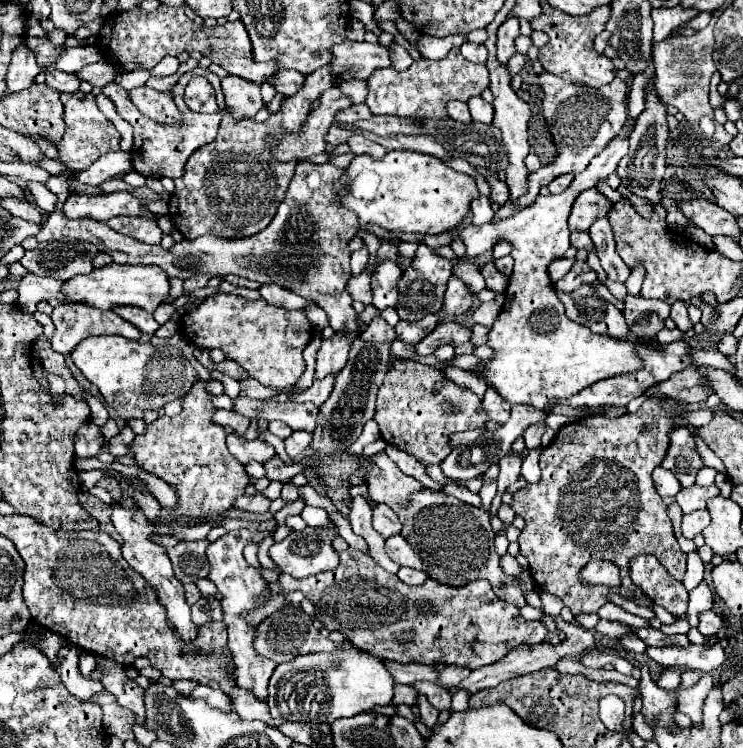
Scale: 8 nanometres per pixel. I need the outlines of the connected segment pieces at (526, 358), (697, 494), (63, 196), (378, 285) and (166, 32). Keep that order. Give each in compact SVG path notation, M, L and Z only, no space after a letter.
M619 134L599 156L591 160L587 170L575 174L575 180L565 192L537 196L533 206L527 206L497 224L469 224L451 234L451 240L461 240L465 244L467 256L471 258L490 250L496 240L513 244L511 256L515 260L515 268L505 292L505 308L491 326L487 342L495 350L495 358L487 360L487 368L479 372L479 376L485 378L487 384L491 384L509 404L531 404L543 410L553 398L571 398L593 382L619 374L633 374L643 368L643 360L631 340L593 334L587 326L571 322L565 316L563 304L559 302L547 272L549 264L557 256L563 256L569 248L571 232L567 218L571 204L583 190L597 186L599 178L613 174L617 162L627 154L627 148L629 136Z
M711 484L707 488L701 488L701 486L685 488L675 498L677 498L677 504L683 508L683 514L691 514L695 510L705 508L705 502L715 496L719 496L719 488L715 484Z
M57 174L57 176L51 176L45 184L53 194L57 194L59 198L59 204L57 204L57 210L63 210L63 204L69 196L69 190L67 190L67 174Z
M385 260L379 264L379 268L373 272L371 290L373 290L373 306L381 312L385 308L397 306L397 282L399 282L401 270L391 262Z
M161 4L153 12L145 12L141 8L133 8L129 12L113 12L103 18L103 26L99 30L99 48L103 50L105 58L111 62L113 60L123 66L123 70L133 72L133 70L153 70L153 66L163 58L163 56L177 56L181 52L191 52L197 50L203 56L211 58L213 64L219 64L225 68L229 74L245 78L249 82L263 82L265 78L271 78L277 72L275 62L265 62L257 64L251 54L251 40L247 36L247 30L241 20L237 22L225 22L217 26L197 26L191 22L183 8L173 8Z

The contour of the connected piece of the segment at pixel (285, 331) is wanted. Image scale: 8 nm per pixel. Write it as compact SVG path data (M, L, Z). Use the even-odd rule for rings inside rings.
M215 294L209 296L195 312L183 316L183 334L199 348L221 348L227 360L237 362L241 368L247 370L247 374L255 380L259 380L263 386L271 388L289 388L297 382L297 378L305 372L305 360L303 350L311 340L311 324L303 310L283 310L277 306L269 306L263 298L257 302L245 300L237 294Z

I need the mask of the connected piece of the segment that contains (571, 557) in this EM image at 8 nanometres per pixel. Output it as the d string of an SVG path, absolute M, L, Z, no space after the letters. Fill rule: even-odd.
M647 398L635 414L627 414L615 420L603 416L587 416L573 424L563 426L551 446L541 452L541 482L527 484L523 490L513 494L513 510L527 522L519 536L521 554L529 560L531 576L539 590L551 592L563 600L573 614L587 612L593 614L605 604L605 594L619 593L641 606L651 606L651 598L636 586L629 576L629 560L639 554L653 554L661 560L667 572L683 580L687 554L681 552L677 538L673 534L671 520L665 512L665 502L655 492L651 472L661 464L669 448L669 432L673 430L673 414L677 410L663 410L659 406L663 398ZM587 560L611 560L619 564L621 585L617 588L587 588L579 584L579 568Z

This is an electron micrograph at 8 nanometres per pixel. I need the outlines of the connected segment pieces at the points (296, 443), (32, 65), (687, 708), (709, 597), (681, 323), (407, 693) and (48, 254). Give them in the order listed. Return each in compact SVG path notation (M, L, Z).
M303 430L293 432L293 434L285 440L285 450L287 450L287 454L289 454L291 458L295 458L297 454L301 454L301 452L311 444L311 436L313 436L313 434L303 432Z
M21 44L13 52L13 60L9 64L9 72L7 72L7 78L5 78L5 82L7 82L7 94L21 92L21 90L29 88L39 72L41 72L41 68L35 62L33 52L25 44Z
M703 674L699 684L695 684L693 688L681 690L677 694L677 712L687 714L691 718L693 726L697 726L697 728L701 728L701 724L703 724L702 705L711 688L713 688L711 674Z
M703 580L697 588L693 588L689 592L689 608L685 614L689 624L695 628L697 626L697 614L703 610L711 610L711 606L713 606L713 594L711 594L707 582Z
M681 300L671 306L671 320L677 324L681 332L687 332L689 328L693 328L693 322L689 320L689 314L687 314L687 304Z
M397 684L395 686L395 696L393 696L393 704L407 704L407 706L415 706L419 698L419 692L413 686L403 686Z
M55 240L41 242L35 250L25 252L21 264L27 272L37 276L51 276L59 280L71 280L79 274L89 274L93 270L91 260L99 250L83 240Z

